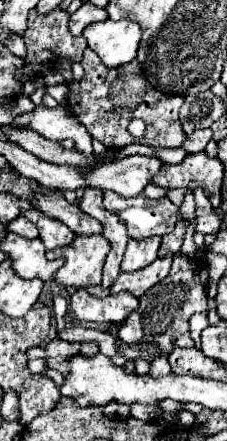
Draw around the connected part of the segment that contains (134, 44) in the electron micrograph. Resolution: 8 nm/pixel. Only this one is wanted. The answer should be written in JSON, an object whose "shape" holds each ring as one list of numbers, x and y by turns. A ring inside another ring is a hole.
{"shape":[[108,19,84,29,88,47,102,59,106,67,130,63,136,57,140,35,140,27,130,19]]}

